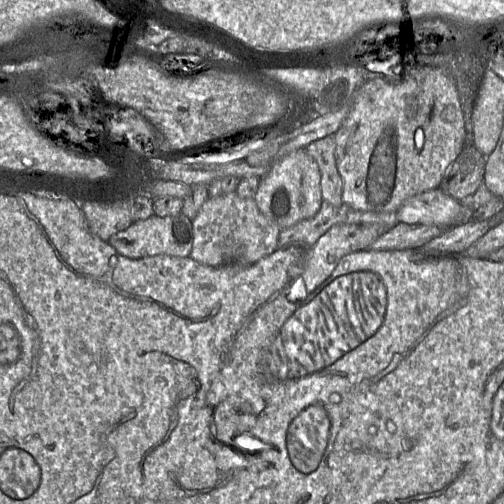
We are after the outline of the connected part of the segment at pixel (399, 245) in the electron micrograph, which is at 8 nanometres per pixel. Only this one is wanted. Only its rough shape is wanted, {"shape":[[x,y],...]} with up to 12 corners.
{"shape":[[398,223],[368,249],[420,249],[448,228]]}

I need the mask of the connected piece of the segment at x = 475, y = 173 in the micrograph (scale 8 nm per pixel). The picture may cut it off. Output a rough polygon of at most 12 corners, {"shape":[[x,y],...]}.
{"shape":[[466,145],[439,188],[468,201],[483,182],[486,157]]}

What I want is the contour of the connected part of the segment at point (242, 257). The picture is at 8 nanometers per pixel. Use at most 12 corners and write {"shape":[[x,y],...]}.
{"shape":[[209,198],[192,220],[190,257],[253,264],[281,229],[254,198]]}

